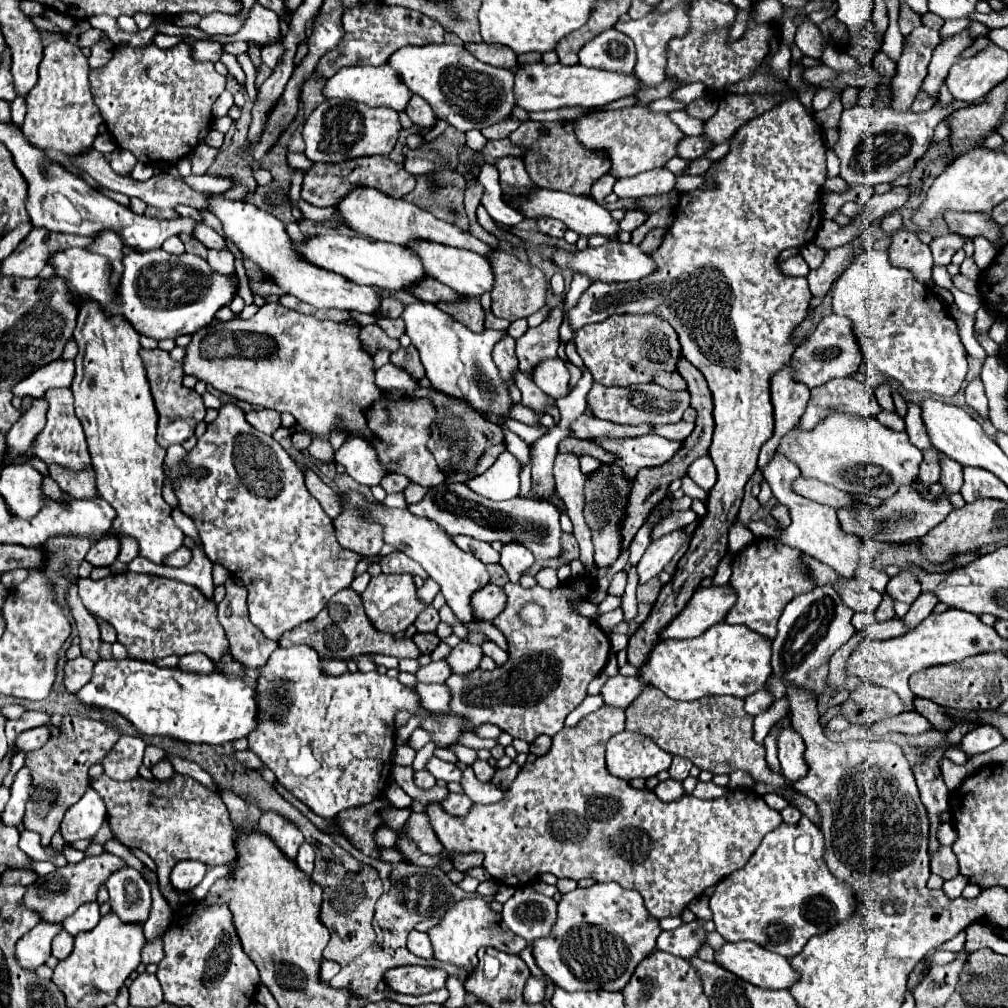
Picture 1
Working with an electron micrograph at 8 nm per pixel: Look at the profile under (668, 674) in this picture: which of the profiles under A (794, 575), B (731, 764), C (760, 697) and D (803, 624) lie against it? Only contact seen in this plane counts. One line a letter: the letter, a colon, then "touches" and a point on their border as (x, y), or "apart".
A: touches (748, 628)
B: touches (690, 701)
C: touches (753, 692)
D: touches (769, 663)

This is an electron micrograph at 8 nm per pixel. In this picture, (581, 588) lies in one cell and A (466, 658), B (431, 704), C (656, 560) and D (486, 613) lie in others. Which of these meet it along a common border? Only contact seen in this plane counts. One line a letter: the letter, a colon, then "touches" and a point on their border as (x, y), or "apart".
A: touches (465, 674)
B: touches (450, 696)
C: apart
D: touches (505, 605)

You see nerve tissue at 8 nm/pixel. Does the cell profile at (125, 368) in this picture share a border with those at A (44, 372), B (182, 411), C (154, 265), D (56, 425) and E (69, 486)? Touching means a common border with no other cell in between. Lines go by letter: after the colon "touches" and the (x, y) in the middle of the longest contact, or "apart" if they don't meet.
A: touches (73, 373)
B: touches (153, 400)
C: touches (112, 316)
D: touches (81, 425)
E: touches (95, 477)

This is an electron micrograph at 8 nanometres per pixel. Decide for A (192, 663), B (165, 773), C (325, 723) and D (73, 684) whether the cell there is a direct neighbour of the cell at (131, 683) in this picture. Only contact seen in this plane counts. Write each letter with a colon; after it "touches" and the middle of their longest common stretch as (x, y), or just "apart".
A: touches (194, 672)
B: apart
C: touches (258, 710)
D: touches (88, 680)

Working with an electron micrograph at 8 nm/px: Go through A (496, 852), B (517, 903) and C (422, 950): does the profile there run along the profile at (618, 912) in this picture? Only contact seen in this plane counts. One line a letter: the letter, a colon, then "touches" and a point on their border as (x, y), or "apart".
A: touches (632, 889)
B: touches (551, 927)
C: apart

